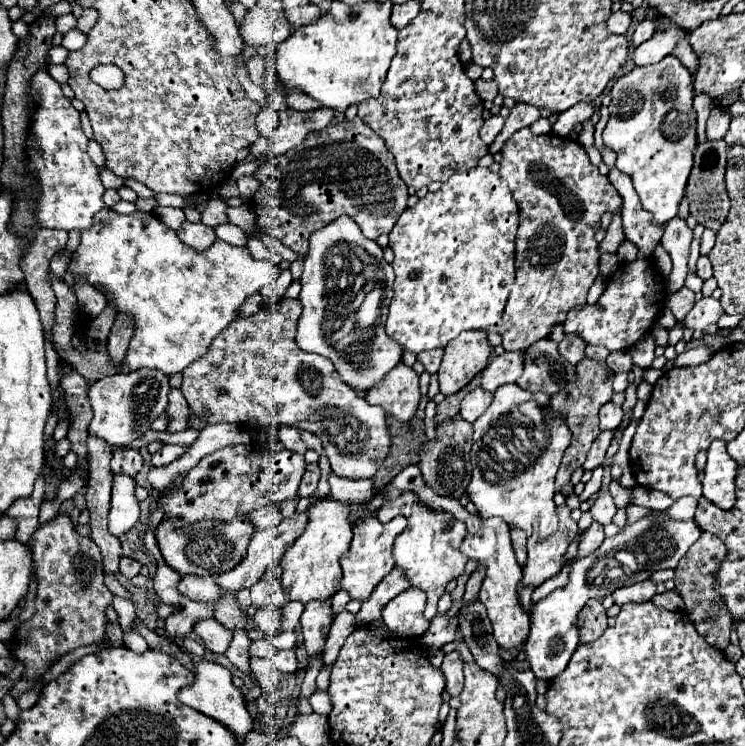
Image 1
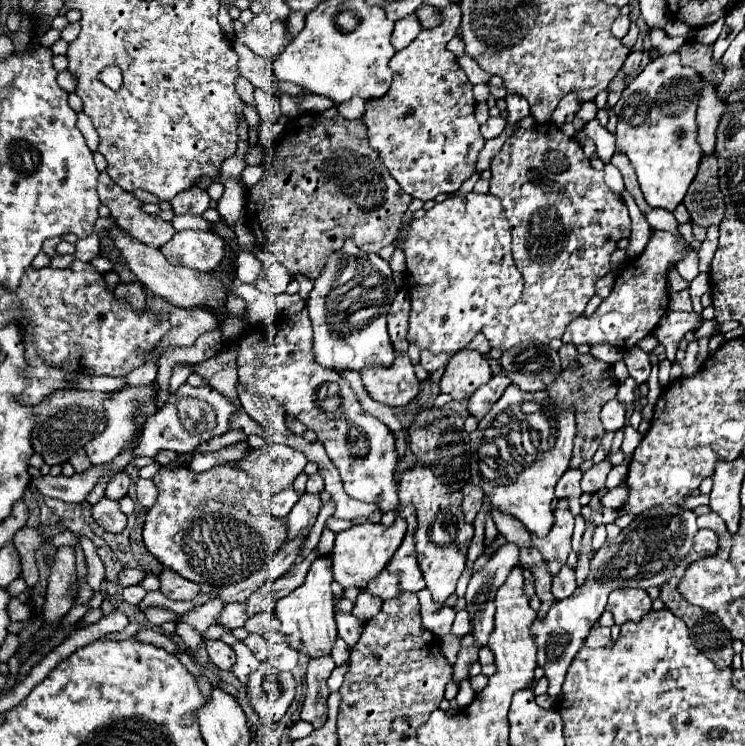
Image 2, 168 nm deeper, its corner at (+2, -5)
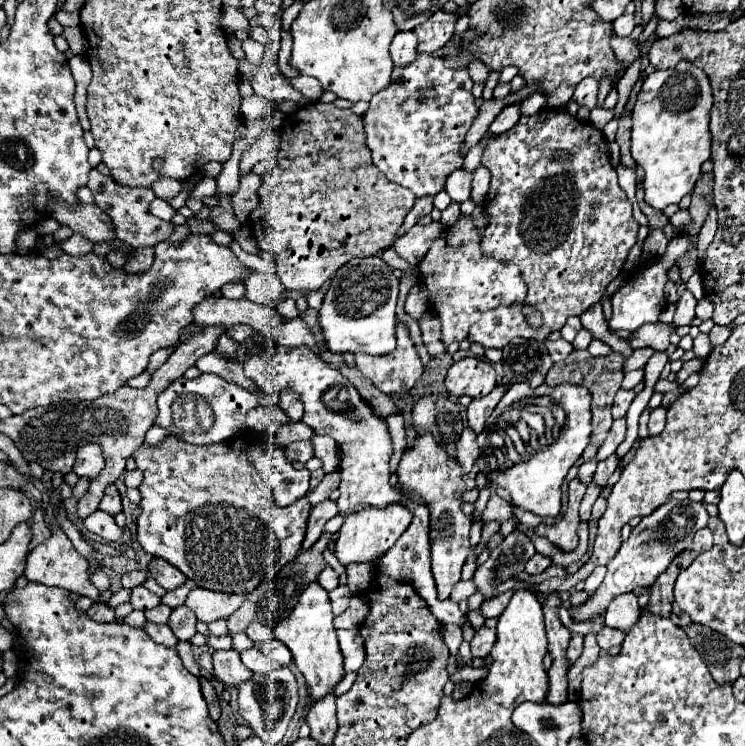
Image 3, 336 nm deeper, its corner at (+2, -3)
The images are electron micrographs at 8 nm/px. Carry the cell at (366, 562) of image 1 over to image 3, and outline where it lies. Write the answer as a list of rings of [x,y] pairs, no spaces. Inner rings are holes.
[[[391,503],[385,509],[365,507],[365,509],[349,513],[345,517],[345,523],[343,523],[341,531],[339,531],[337,549],[335,549],[337,559],[343,565],[347,565],[347,563],[367,563],[367,561],[377,559],[379,555],[383,555],[385,551],[389,551],[389,547],[395,545],[395,541],[409,527],[411,519],[413,519],[413,513],[409,511],[409,507],[403,507],[401,503]]]

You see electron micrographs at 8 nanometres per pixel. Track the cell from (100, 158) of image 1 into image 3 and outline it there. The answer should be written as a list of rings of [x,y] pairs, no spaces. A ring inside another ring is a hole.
[[[93,169],[89,173],[89,183],[87,187],[93,193],[93,201],[95,205],[109,215],[115,235],[119,241],[123,241],[125,245],[137,249],[137,247],[145,247],[145,245],[157,245],[161,241],[165,241],[171,231],[173,231],[173,223],[157,219],[155,215],[151,215],[149,205],[155,199],[155,193],[151,189],[143,189],[143,187],[125,187],[119,185],[117,181],[113,181],[109,175],[101,175],[97,169]]]

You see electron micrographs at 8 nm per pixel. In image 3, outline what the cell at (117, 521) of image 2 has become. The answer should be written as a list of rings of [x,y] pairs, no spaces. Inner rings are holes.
[[[103,511],[91,513],[83,523],[85,523],[85,527],[87,527],[91,533],[99,535],[99,537],[105,539],[105,541],[117,541],[117,539],[121,537],[121,533],[123,533],[123,531],[117,527],[115,519],[113,519],[111,515],[103,513]]]

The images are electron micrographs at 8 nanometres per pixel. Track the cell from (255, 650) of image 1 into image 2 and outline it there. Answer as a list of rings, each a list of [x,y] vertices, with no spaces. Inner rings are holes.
[[[235,643],[233,651],[237,653],[237,663],[233,665],[233,675],[241,681],[241,685],[247,689],[247,679],[249,673],[255,671],[259,667],[259,659],[255,657],[255,653],[245,645],[245,643]]]

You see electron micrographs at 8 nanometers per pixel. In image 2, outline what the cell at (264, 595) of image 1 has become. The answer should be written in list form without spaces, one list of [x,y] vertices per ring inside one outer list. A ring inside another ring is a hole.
[[[273,611],[267,613],[255,613],[251,619],[247,619],[245,629],[249,633],[269,633],[269,631],[279,631],[279,621]]]

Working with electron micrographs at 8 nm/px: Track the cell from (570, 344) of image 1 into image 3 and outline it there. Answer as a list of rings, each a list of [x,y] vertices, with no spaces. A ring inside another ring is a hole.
[[[563,337],[557,339],[557,341],[545,341],[545,347],[553,359],[553,363],[559,363],[563,361],[571,351],[573,351],[573,345],[569,341],[565,341]]]

